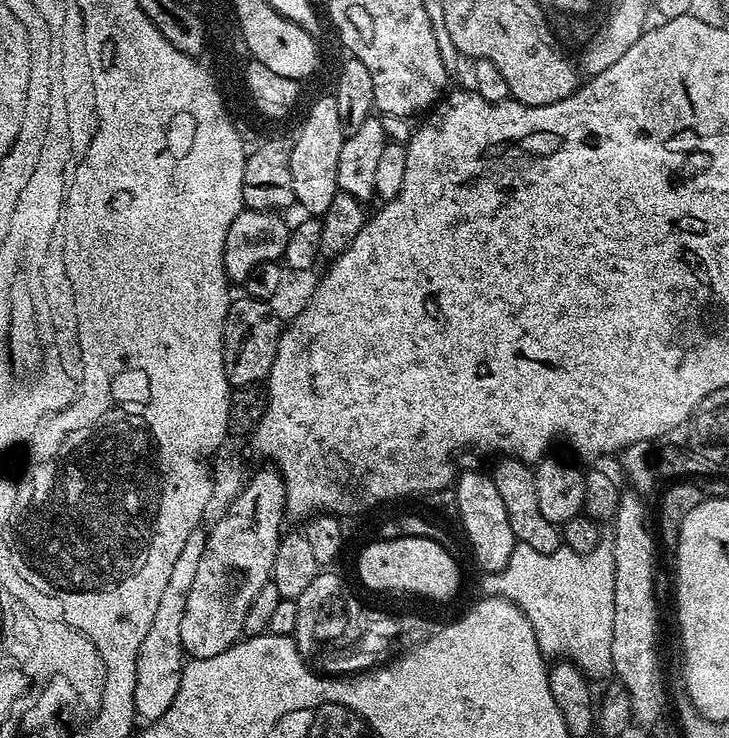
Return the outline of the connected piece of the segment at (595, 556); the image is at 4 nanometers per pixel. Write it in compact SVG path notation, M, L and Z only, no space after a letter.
M601 539L590 554L578 554L569 548L560 547L556 552L542 554L531 546L516 543L510 562L497 572L487 573L484 592L489 596L501 596L511 604L516 604L530 622L536 635L540 651L548 658L571 661L589 678L604 676L613 671L612 635L614 634L614 550L611 539Z

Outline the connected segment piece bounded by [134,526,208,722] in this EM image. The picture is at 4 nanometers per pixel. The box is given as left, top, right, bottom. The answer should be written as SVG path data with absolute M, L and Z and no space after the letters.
M199 526L194 530L194 534L190 534L190 538L186 538L186 546L182 546L178 559L174 561L170 582L166 582L166 590L158 602L154 622L138 650L134 706L136 715L141 721L155 722L158 718L162 718L162 714L170 710L174 694L178 694L180 674L184 671L186 663L186 653L182 646L182 618L186 614L186 598L190 598L190 586L194 586L194 574L198 570L198 562L202 558L207 537L207 531Z

